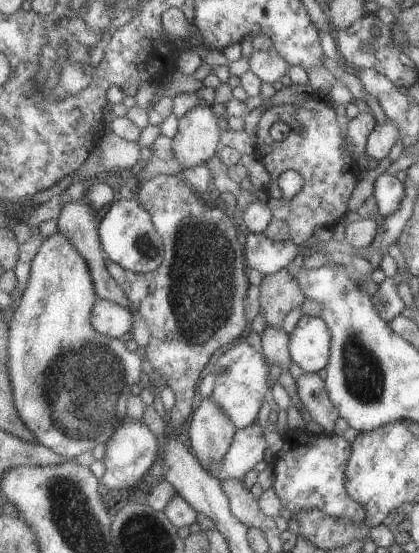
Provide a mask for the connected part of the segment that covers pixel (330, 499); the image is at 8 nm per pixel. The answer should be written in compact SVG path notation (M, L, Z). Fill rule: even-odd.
M335 433L297 435L295 443L297 448L291 449L283 441L272 463L271 489L279 498L282 507L291 514L317 508L333 518L341 517L354 522L363 520L365 517L363 506L353 501L344 488L344 469L350 456L350 443L341 434Z

